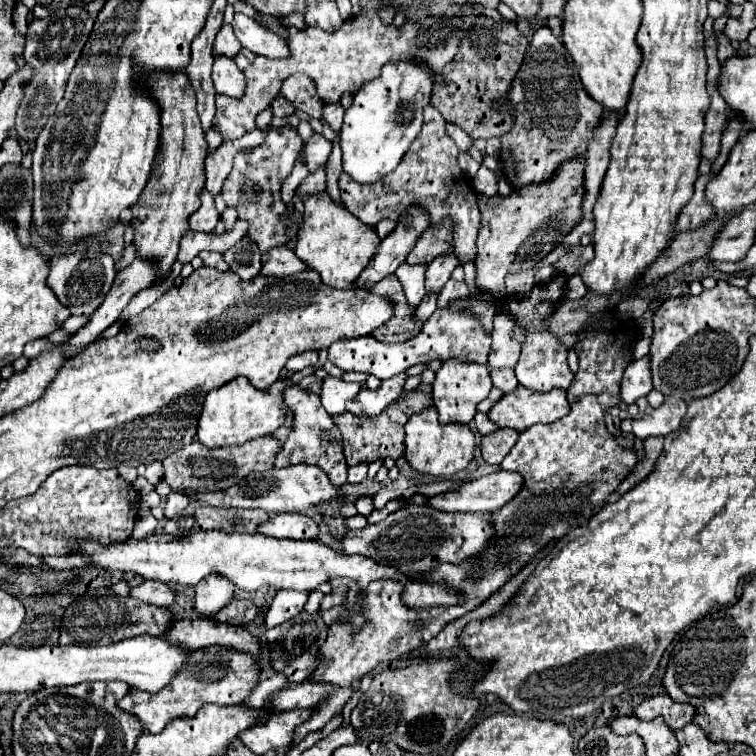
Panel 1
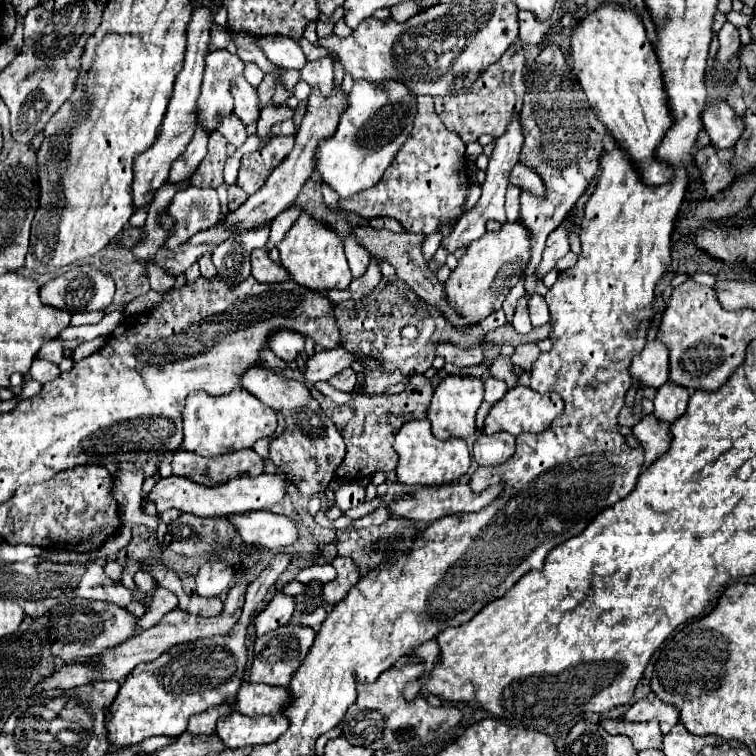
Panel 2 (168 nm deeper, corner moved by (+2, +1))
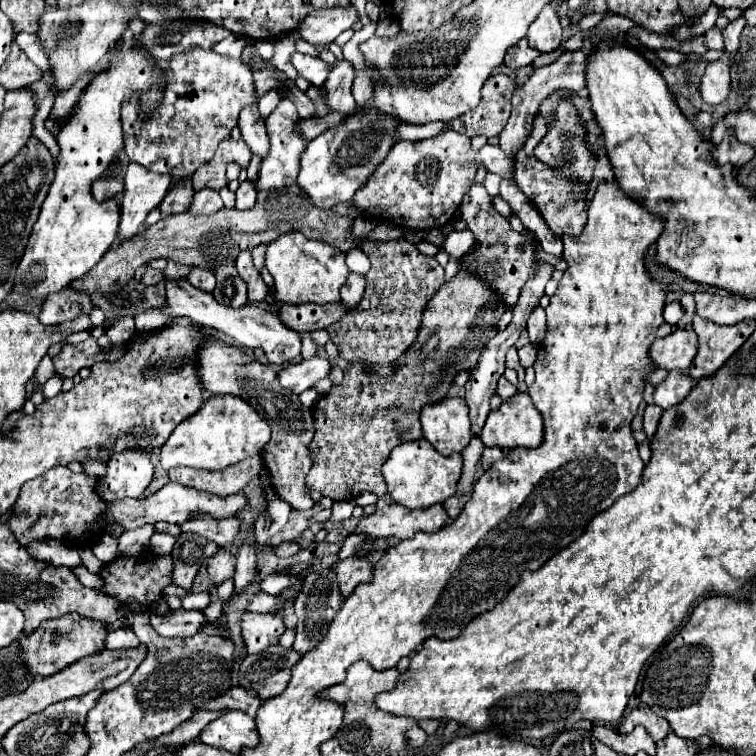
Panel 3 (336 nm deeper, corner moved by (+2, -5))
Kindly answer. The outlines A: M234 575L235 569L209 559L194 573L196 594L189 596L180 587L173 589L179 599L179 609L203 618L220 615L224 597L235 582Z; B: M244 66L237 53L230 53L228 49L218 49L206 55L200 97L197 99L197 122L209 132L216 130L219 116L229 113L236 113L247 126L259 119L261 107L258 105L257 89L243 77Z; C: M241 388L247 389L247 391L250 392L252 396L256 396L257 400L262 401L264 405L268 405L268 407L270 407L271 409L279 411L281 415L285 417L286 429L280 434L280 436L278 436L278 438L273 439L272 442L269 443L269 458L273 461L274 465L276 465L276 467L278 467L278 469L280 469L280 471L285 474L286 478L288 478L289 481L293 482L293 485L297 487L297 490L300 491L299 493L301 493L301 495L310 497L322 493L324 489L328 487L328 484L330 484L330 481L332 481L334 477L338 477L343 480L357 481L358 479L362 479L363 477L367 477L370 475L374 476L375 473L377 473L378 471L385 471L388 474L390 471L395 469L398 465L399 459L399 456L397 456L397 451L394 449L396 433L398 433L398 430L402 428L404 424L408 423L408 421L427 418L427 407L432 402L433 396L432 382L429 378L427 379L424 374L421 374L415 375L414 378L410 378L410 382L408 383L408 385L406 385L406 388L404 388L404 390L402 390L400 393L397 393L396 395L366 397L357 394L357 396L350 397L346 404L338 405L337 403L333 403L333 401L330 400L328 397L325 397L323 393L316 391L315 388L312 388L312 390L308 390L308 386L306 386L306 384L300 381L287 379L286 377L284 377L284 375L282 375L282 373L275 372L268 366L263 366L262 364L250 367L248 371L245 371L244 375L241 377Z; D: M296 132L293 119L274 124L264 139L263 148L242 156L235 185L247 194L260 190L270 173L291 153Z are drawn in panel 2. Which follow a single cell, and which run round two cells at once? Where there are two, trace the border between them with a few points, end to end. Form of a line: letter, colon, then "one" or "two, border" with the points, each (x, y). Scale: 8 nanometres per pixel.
A: two, border (196, 594), (207, 597), (220, 596), (223, 598)
B: two, border (242, 75), (239, 74), (230, 83), (233, 111)
C: two, border (311, 390), (311, 395), (332, 421), (345, 444), (345, 453), (335, 469), (335, 476)
D: two, border (294, 136), (291, 134), (277, 134), (264, 143)

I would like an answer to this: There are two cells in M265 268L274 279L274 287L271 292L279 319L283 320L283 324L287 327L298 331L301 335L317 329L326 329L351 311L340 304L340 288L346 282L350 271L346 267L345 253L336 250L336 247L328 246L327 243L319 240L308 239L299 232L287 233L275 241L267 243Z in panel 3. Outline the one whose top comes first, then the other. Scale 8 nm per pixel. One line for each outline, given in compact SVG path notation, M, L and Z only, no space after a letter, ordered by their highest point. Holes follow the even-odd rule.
M299 232L287 233L267 243L265 268L274 279L274 287L271 292L275 305L338 303L340 302L340 288L343 287L350 274L346 267L345 253L336 250L336 247L328 246L327 243L308 239Z
M340 302L324 305L304 303L294 306L277 304L275 309L283 324L301 335L317 329L326 329L351 311Z

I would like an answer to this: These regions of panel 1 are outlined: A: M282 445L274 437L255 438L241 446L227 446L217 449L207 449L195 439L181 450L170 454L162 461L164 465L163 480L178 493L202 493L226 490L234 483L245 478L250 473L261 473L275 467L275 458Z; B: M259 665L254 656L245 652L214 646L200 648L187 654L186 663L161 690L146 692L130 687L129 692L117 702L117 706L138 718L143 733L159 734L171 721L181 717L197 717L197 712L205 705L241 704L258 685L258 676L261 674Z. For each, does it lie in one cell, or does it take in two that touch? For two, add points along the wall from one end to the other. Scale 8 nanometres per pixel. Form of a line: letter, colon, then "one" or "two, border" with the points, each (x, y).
A: one
B: one

